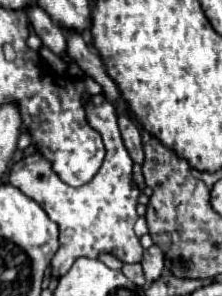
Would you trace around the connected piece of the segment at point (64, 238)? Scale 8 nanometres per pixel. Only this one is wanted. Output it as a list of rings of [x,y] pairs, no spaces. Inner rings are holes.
[[[103,93],[89,97],[83,103],[87,123],[103,137],[103,145],[107,149],[105,161],[97,175],[85,183],[83,187],[69,187],[65,185],[59,175],[53,171],[53,175],[43,173],[43,179],[37,183],[31,183],[27,189],[27,195],[35,199],[45,213],[59,225],[59,251],[55,253],[51,265],[53,265],[53,277],[63,277],[75,259],[79,257],[91,257],[97,259],[101,253],[113,253],[123,263],[141,263],[143,259],[143,247],[139,243],[139,237],[133,231],[133,225],[137,221],[137,203],[141,191],[133,185],[131,179],[131,167],[133,161],[123,145],[119,125],[117,125],[117,113],[115,107],[105,99]]]

